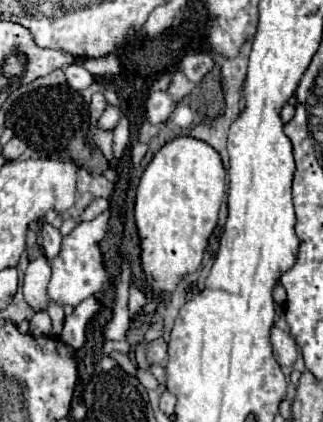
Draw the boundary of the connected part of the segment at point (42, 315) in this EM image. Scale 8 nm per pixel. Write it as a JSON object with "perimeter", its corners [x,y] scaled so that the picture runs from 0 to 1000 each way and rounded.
{"perimeter":[[[133,732],[133,737],[108,737],[108,746],[102,746],[102,756],[90,761],[96,765],[96,789],[102,794],[152,794],[158,789],[158,780],[164,780],[164,770],[158,770],[158,751],[146,746],[146,737]]]}

